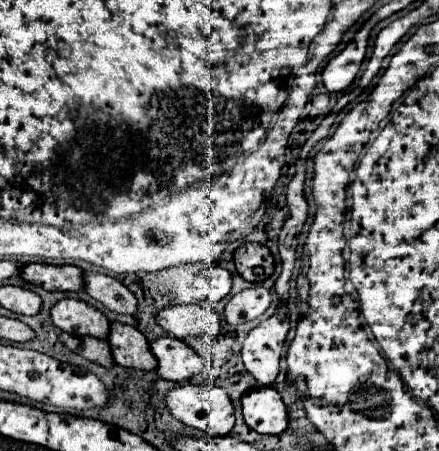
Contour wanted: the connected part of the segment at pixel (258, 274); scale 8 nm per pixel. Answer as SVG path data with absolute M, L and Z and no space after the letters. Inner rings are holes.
M243 243L233 255L239 275L247 281L265 281L275 271L271 251L261 243Z

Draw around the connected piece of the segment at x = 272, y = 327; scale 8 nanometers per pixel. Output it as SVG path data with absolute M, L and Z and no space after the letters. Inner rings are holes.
M273 315L247 335L241 353L243 363L261 385L271 385L277 379L287 333L289 323L283 323L283 319Z

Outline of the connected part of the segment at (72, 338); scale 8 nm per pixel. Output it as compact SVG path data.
M61 333L61 341L75 353L83 355L85 359L99 363L103 367L113 367L113 355L111 355L111 347L107 341L103 339L95 339L95 337L77 337L71 333Z

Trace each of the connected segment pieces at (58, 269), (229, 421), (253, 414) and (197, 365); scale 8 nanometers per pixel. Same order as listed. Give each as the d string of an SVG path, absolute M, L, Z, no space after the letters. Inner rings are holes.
M31 263L23 267L23 279L47 291L81 291L83 289L83 269L75 265Z
M181 385L167 395L167 407L175 419L183 421L189 427L213 433L213 435L229 435L235 425L235 409L229 395L217 385Z
M273 387L255 389L243 395L243 417L245 423L265 435L279 435L287 429L289 417L287 407L281 399L281 395Z
M161 337L151 343L159 361L157 373L167 381L185 381L205 369L205 361L187 343L175 337Z

